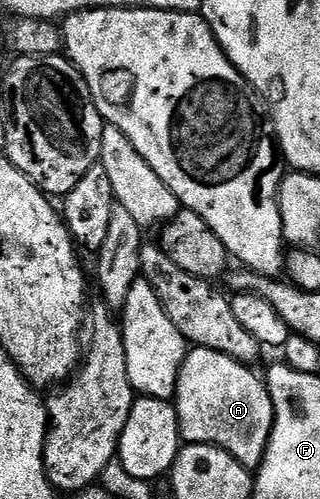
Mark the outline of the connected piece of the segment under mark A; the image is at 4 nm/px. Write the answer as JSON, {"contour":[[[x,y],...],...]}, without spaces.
{"contour":[[[191,348],[187,352],[184,363],[180,367],[180,375],[178,376],[178,386],[172,398],[174,410],[178,413],[178,429],[182,433],[183,442],[191,445],[215,445],[224,451],[228,451],[237,461],[239,461],[245,469],[251,471],[257,470],[262,464],[267,447],[270,446],[270,436],[272,435],[272,427],[274,426],[274,408],[272,407],[272,399],[270,391],[266,388],[266,382],[261,376],[254,374],[255,370],[248,365],[241,365],[236,359],[232,359],[228,355],[224,355],[220,351],[212,351],[211,349]]]}

